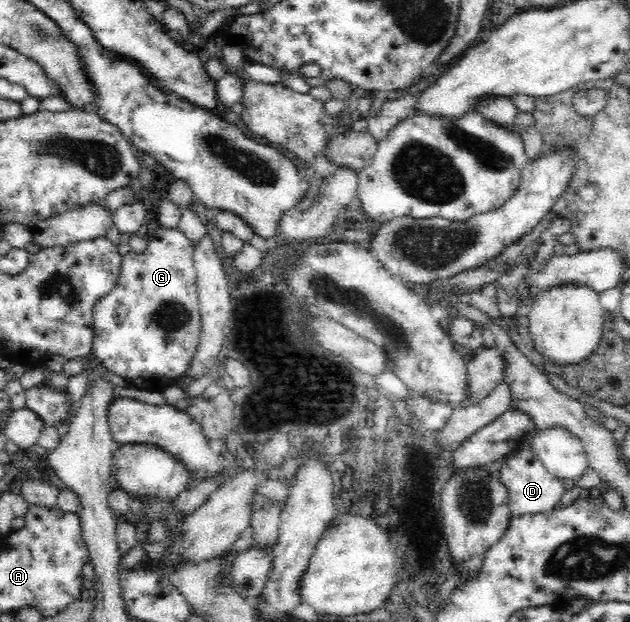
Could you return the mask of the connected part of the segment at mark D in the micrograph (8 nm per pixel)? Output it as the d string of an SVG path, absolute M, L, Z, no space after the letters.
M530 445L520 447L506 457L499 471L502 483L510 494L512 516L519 514L537 514L553 510L563 496L563 481L547 472L545 465L531 452Z

